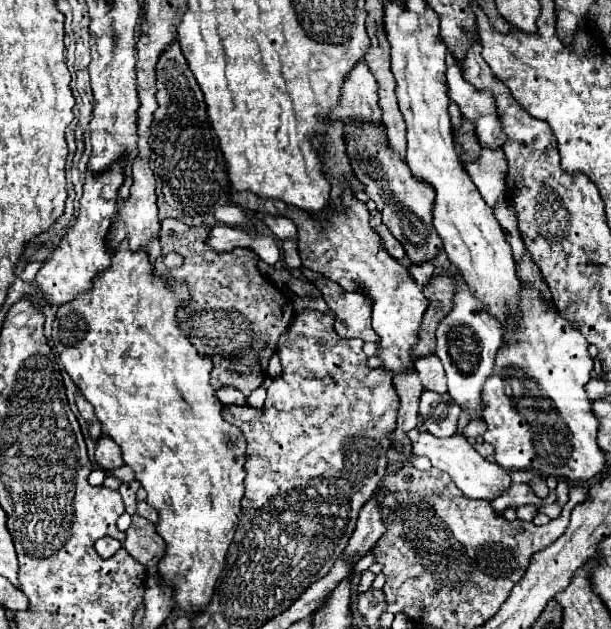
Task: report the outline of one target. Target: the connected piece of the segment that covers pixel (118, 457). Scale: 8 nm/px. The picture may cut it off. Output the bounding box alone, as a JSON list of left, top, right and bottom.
[96,435,124,471]

